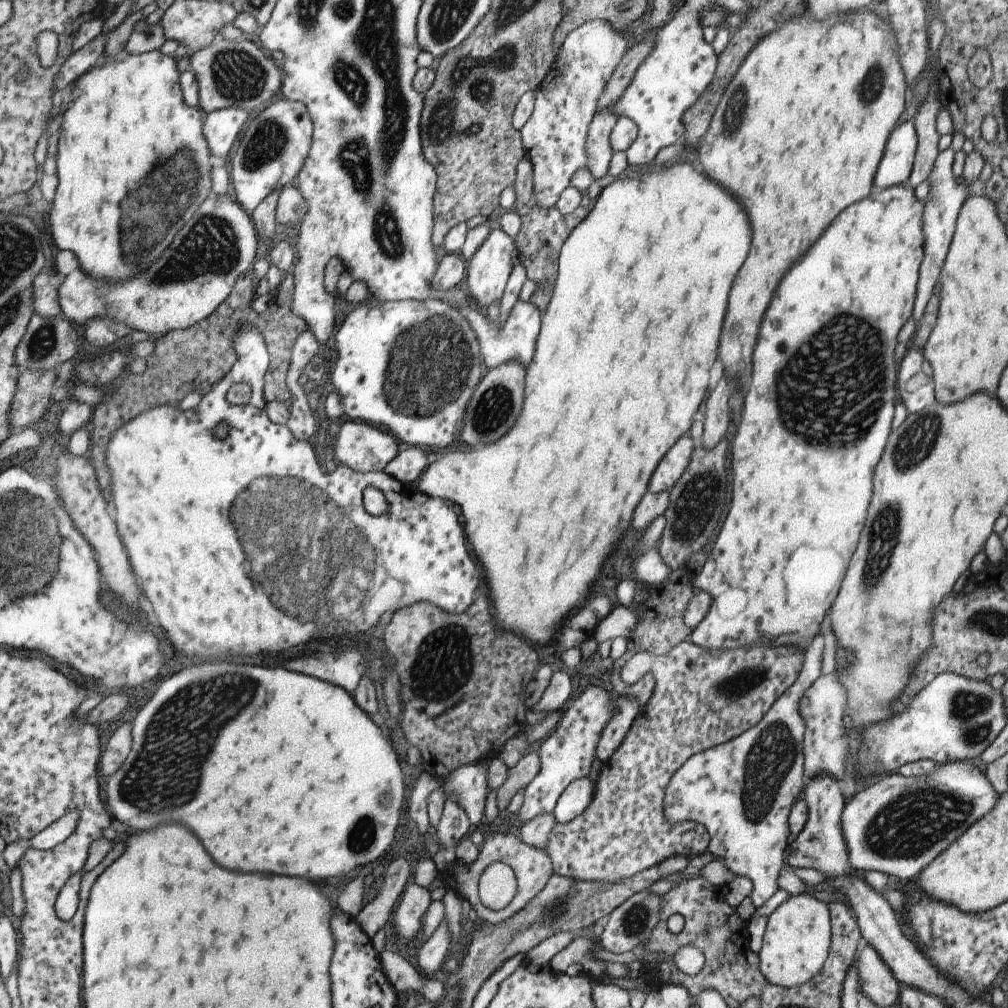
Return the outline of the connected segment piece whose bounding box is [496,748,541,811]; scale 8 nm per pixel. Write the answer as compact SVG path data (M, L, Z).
M535 748L529 749L514 768L510 768L507 778L496 792L496 801L499 811L507 809L512 798L521 792L538 775L541 760Z

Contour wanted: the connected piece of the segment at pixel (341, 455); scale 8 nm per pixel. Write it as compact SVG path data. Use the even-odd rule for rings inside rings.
M349 419L338 432L338 440L336 440L336 448L334 448L336 450L334 460L338 460L338 464L362 473L385 471L386 466L399 454L398 447L399 442L389 433L386 434L386 432L382 432L370 424Z

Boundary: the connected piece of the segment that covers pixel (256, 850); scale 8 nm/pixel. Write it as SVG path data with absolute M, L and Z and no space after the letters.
M236 662L194 664L166 678L158 686L154 696L138 710L132 723L132 752L128 754L122 768L105 782L107 812L114 820L124 822L132 830L146 830L160 822L174 820L194 830L210 856L228 870L272 872L286 876L304 876L310 880L320 876L342 876L357 867L363 868L379 858L394 842L400 810L405 804L404 794L409 787L407 778L402 775L392 742L384 738L369 715L357 706L354 696L340 686L286 668L260 668Z

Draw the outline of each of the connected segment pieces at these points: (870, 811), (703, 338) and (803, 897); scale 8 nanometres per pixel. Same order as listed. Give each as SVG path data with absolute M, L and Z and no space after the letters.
M968 762L936 765L936 769L926 777L905 778L896 772L884 776L870 788L850 798L841 815L841 830L847 847L849 866L855 870L878 871L902 879L914 878L944 853L970 826L990 812L999 796L986 776Z
M680 158L667 164L666 168L662 170L652 170L652 172L646 172L646 174L634 175L631 178L621 176L620 180L614 180L610 185L607 185L598 199L593 202L592 208L589 209L588 217L566 238L566 241L561 247L559 253L559 272L556 281L553 284L553 294L548 304L547 310L542 314L541 318L541 330L539 332L539 338L537 339L537 346L533 357L533 362L530 367L526 367L525 372L525 390L526 400L524 400L523 408L516 425L498 442L494 442L489 446L472 447L472 450L462 450L461 452L448 452L444 454L442 458L432 462L428 466L424 476L418 480L418 490L428 497L439 497L440 499L450 500L454 504L458 504L462 510L464 510L464 528L466 528L466 536L474 548L474 552L478 554L480 562L484 564L484 570L486 570L486 578L488 578L488 586L490 586L490 592L492 592L492 598L494 598L494 610L496 610L496 616L500 620L500 624L504 628L510 628L510 630L516 630L516 632L522 632L526 638L534 640L540 644L548 642L554 628L566 618L566 614L578 606L588 590L590 590L590 584L592 580L598 576L600 572L600 564L606 560L610 548L620 540L620 532L624 532L624 528L630 524L630 516L636 508L636 504L640 501L640 498L648 491L649 481L660 463L660 460L674 447L674 444L678 443L678 440L690 430L690 424L692 424L692 418L696 414L696 410L700 408L704 396L706 396L706 390L708 390L708 372L712 368L712 364L716 362L718 358L718 342L720 342L720 334L722 334L722 322L724 322L724 316L726 316L726 306L728 306L728 292L730 292L730 286L742 266L742 262L746 260L748 252L750 252L750 246L752 246L752 228L750 228L750 218L744 210L744 206L726 190L722 188L718 182L714 182L712 178L696 172L688 160Z
M810 894L790 895L767 918L763 944L759 951L759 968L770 985L784 990L809 982L826 963L831 948L829 906Z

